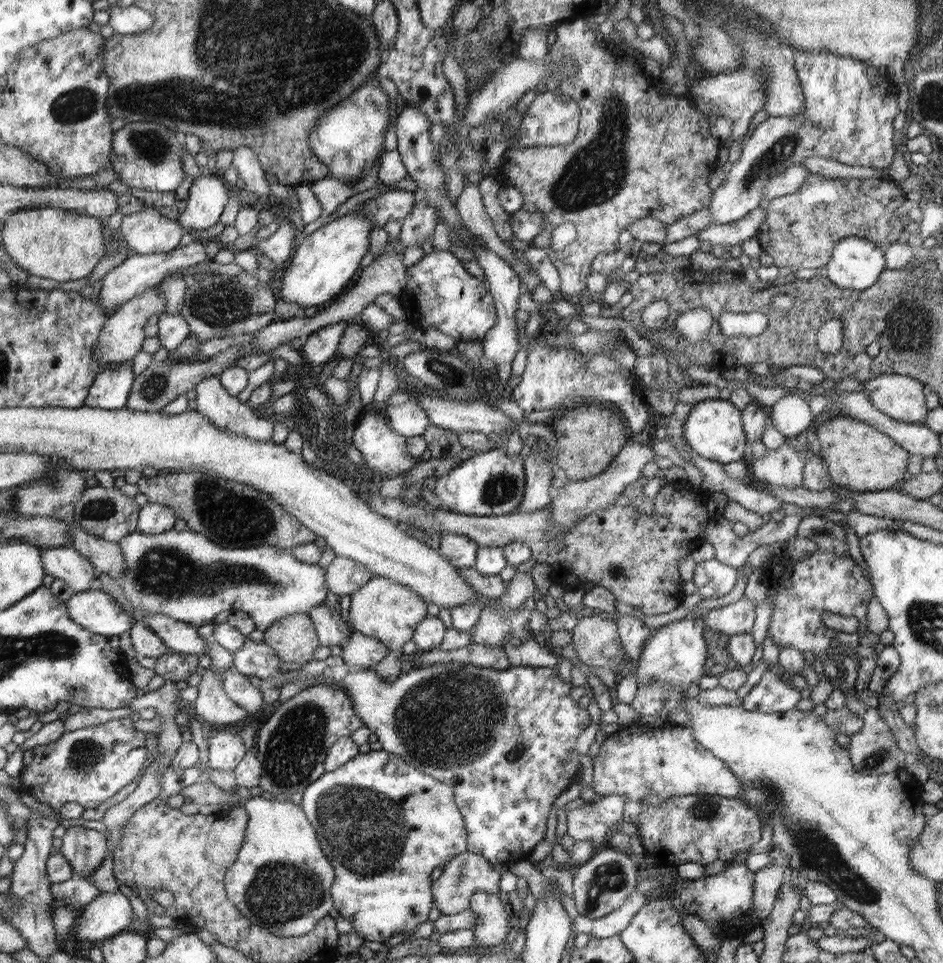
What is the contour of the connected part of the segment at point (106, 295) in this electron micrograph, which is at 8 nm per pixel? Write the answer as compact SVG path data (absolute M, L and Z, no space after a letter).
M197 240L187 246L174 248L174 250L166 252L166 254L128 254L128 258L113 270L107 272L102 278L102 286L98 296L100 298L100 307L106 313L109 313L122 304L144 294L149 288L156 287L162 279L173 275L174 272L194 266L203 260L210 260L206 250L205 244L201 240Z

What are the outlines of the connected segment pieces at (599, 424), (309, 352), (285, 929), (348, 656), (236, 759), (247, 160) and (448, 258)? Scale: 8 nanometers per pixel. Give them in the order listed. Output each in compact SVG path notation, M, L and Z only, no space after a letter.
M588 403L565 409L550 425L556 436L555 447L558 448L554 462L564 470L570 480L584 480L605 471L628 442L622 418L614 410L600 404Z
M336 322L330 326L320 327L316 332L303 338L300 353L307 362L315 365L327 364L339 353L339 344L349 322Z
M249 797L244 800L244 810L249 813L248 827L245 828L245 842L242 843L236 862L225 875L225 891L241 912L253 921L270 930L278 937L305 936L317 928L317 924L332 910L330 886L336 878L332 861L320 847L319 836L312 827L305 809L292 801Z
M352 631L342 647L344 662L356 669L372 669L390 657L382 641L358 631Z
M205 728L210 731L208 743L209 767L212 770L234 771L244 758L246 746L236 732L230 730Z
M240 147L233 151L232 168L238 173L241 188L258 194L271 196L266 172L258 160L257 154L248 147Z
M433 250L412 267L407 267L407 283L402 293L407 309L407 319L416 328L436 327L454 340L482 341L496 321L494 297L479 278L469 273L452 252Z

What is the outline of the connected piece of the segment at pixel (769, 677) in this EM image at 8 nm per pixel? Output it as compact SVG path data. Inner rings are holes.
M777 666L769 667L754 689L743 702L743 708L750 712L780 713L793 710L801 700L800 692L789 684L789 678Z

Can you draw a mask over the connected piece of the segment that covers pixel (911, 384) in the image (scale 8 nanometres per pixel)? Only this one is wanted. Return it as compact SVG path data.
M881 374L863 382L862 392L894 420L923 423L926 407L926 386L910 375Z

